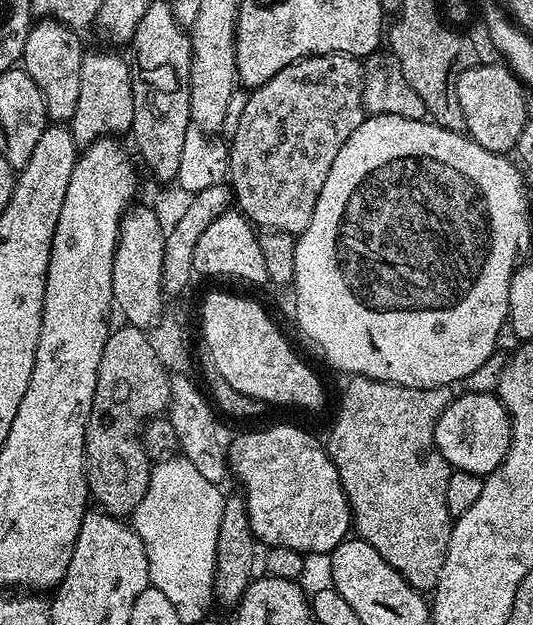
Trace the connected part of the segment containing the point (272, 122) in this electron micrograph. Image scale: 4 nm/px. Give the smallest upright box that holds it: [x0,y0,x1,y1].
[227,52,366,234]

